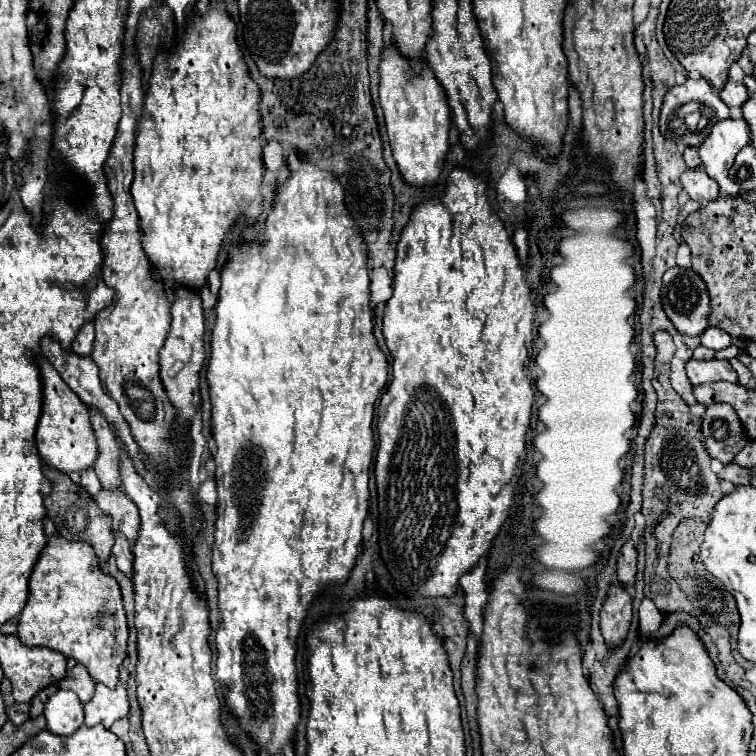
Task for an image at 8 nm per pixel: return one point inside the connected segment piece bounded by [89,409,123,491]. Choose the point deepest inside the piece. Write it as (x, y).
(107, 469)

